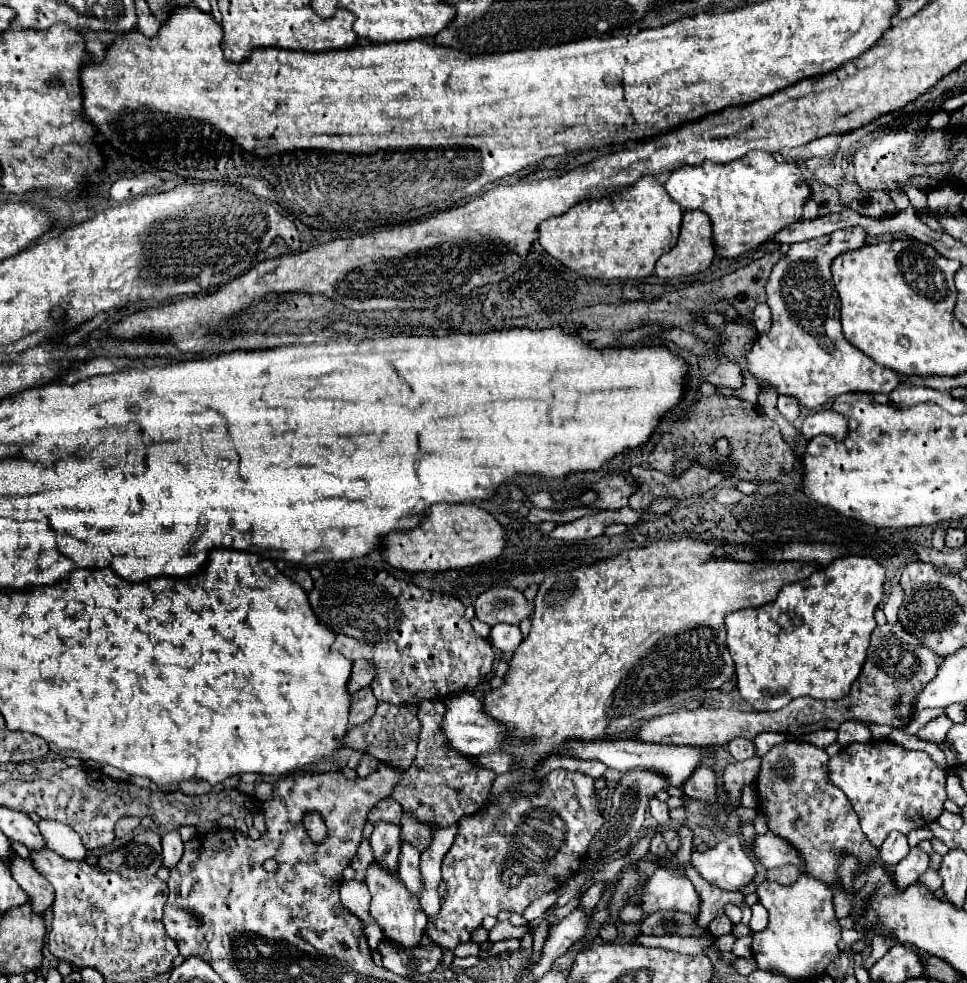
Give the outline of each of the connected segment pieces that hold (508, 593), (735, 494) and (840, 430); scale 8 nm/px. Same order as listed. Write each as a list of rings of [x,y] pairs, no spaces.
[[[496,586],[480,594],[474,602],[476,618],[494,626],[498,622],[520,624],[524,618],[530,618],[534,612],[534,604],[526,600],[526,596],[512,586]]]
[[[716,488],[716,490],[714,490],[714,498],[716,498],[718,502],[722,502],[722,504],[734,504],[734,502],[742,500],[744,494],[738,492],[736,488]]]
[[[826,408],[826,410],[818,410],[818,412],[810,412],[804,422],[800,432],[804,434],[804,438],[812,440],[814,436],[826,434],[836,442],[842,442],[848,434],[848,416]]]

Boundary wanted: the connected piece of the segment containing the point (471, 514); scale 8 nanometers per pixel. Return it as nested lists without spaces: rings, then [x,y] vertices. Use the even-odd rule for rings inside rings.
[[[434,504],[428,510],[428,518],[416,530],[388,534],[388,538],[384,538],[386,550],[382,550],[382,554],[384,554],[386,562],[398,570],[444,572],[444,570],[462,570],[462,568],[478,566],[486,560],[498,558],[504,552],[506,542],[508,542],[506,530],[488,510],[482,510],[474,504]]]

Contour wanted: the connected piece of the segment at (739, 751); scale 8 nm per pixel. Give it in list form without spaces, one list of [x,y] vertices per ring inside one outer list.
[[[734,738],[732,742],[728,742],[728,750],[734,756],[734,760],[746,760],[746,758],[752,758],[756,754],[754,744],[746,738]]]

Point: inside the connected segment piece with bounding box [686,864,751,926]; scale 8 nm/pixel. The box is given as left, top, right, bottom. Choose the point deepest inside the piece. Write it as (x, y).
(713, 898)

